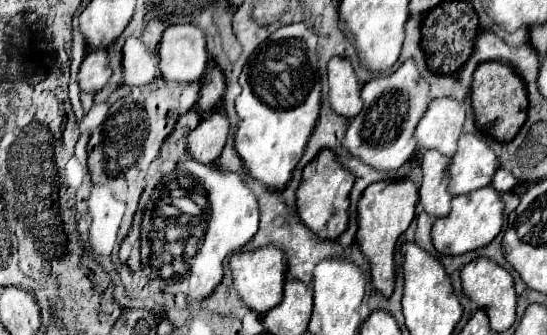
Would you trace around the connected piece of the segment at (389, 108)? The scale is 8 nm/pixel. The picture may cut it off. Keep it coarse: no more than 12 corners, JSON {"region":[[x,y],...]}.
{"region":[[415,61],[371,79],[343,149],[377,171],[417,151],[429,85]]}

